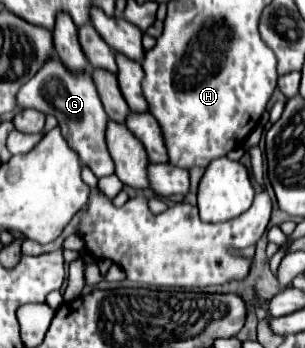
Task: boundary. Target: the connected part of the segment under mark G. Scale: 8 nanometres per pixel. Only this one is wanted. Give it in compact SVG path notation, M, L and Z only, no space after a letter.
M51 58L37 76L33 76L17 94L17 102L21 108L35 108L45 114L53 114L59 122L59 128L71 146L73 152L77 152L79 160L91 168L91 172L97 178L111 176L115 172L113 160L107 150L105 142L105 128L107 128L107 114L101 106L101 98L97 94L97 88L91 80L91 74L69 74L57 58Z

